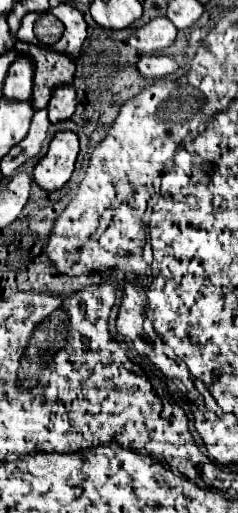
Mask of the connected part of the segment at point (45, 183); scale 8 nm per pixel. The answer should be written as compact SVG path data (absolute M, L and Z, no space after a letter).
M75 132L55 134L47 154L37 162L33 170L37 186L41 186L47 192L59 190L65 182L69 182L77 154L79 154L79 140Z

